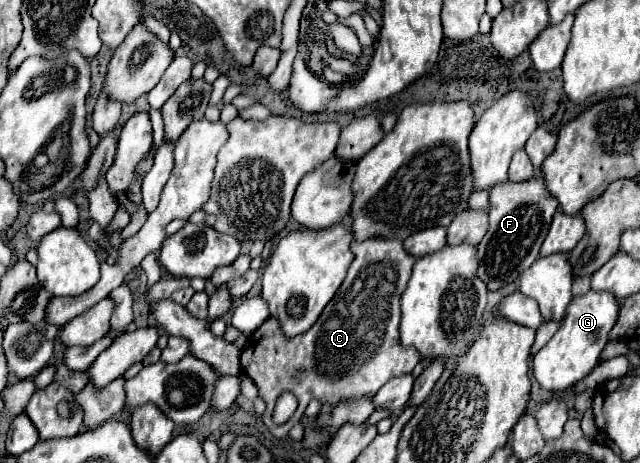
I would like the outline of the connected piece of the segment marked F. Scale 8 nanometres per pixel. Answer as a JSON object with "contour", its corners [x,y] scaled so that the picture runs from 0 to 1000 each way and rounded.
{"contour":[[[845,380],[811,397],[786,393],[764,415],[764,436],[764,497],[745,531],[745,596],[764,626],[780,626],[783,618],[808,605],[808,596],[839,562],[855,492],[861,488],[861,471],[870,458],[870,441],[855,415]]]}

